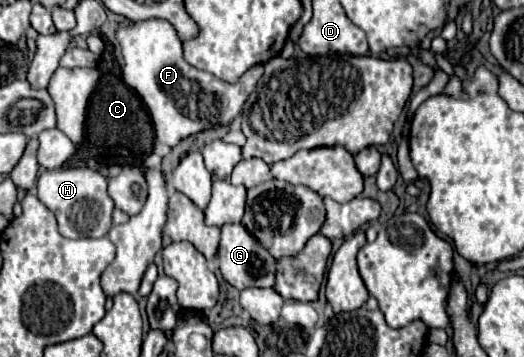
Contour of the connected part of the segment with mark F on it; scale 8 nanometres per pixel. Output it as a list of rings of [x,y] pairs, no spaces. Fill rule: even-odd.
[[[153,18],[139,24],[129,22],[127,26],[121,26],[117,30],[117,38],[125,56],[123,80],[133,90],[137,90],[137,94],[149,108],[157,140],[171,148],[177,146],[183,138],[193,136],[201,130],[231,124],[239,116],[241,106],[255,88],[257,80],[263,76],[263,64],[255,64],[237,82],[231,84],[219,80],[211,72],[187,64],[187,60],[183,58],[183,42],[175,34],[173,26],[165,20]]]

